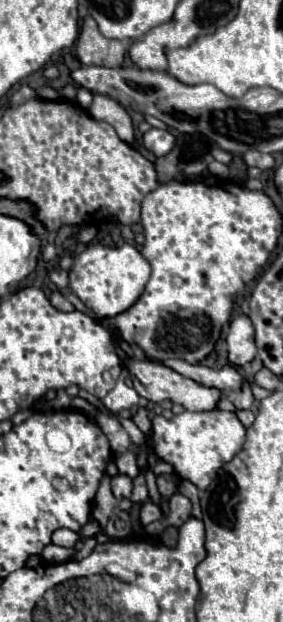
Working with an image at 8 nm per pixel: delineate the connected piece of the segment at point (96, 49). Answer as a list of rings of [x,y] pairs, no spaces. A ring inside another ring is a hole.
[[[91,16],[83,18],[83,26],[77,38],[77,56],[81,64],[119,68],[125,60],[125,46],[119,40],[105,38],[97,22]]]

